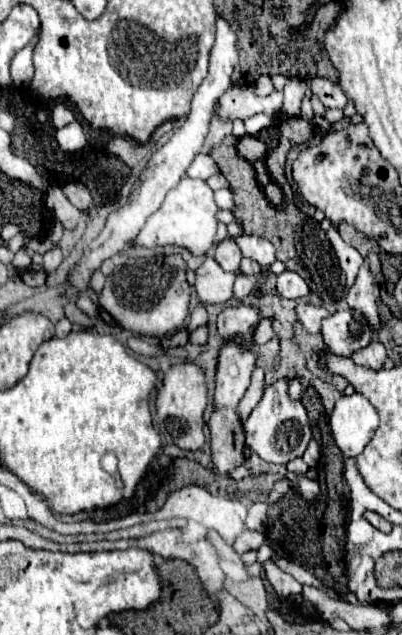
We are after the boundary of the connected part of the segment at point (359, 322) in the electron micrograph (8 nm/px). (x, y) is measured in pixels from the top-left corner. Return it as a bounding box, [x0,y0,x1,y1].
[323,308,371,356]

